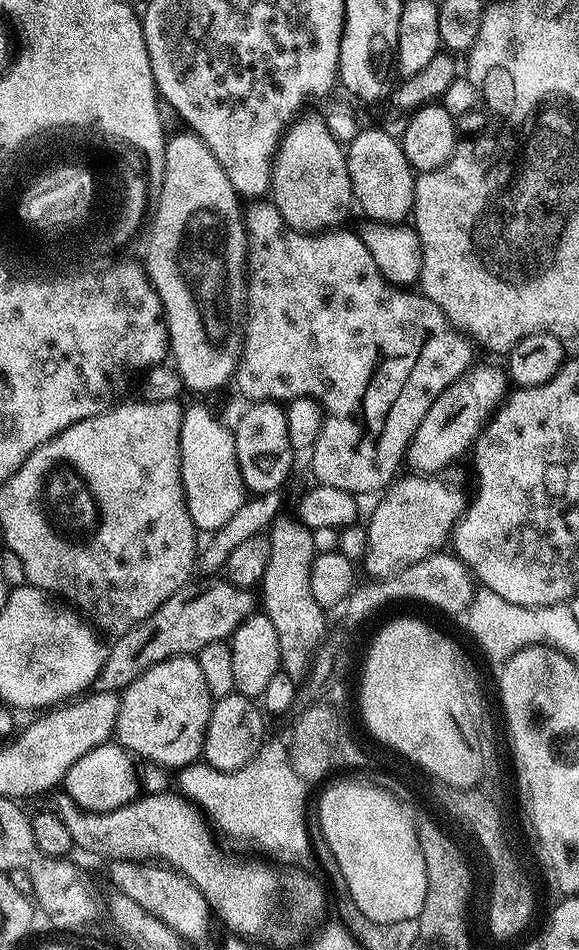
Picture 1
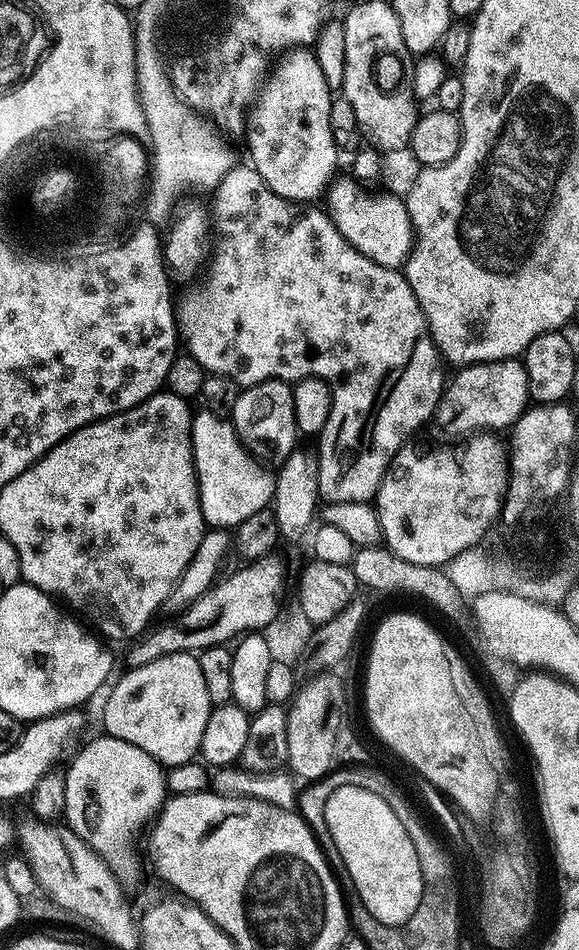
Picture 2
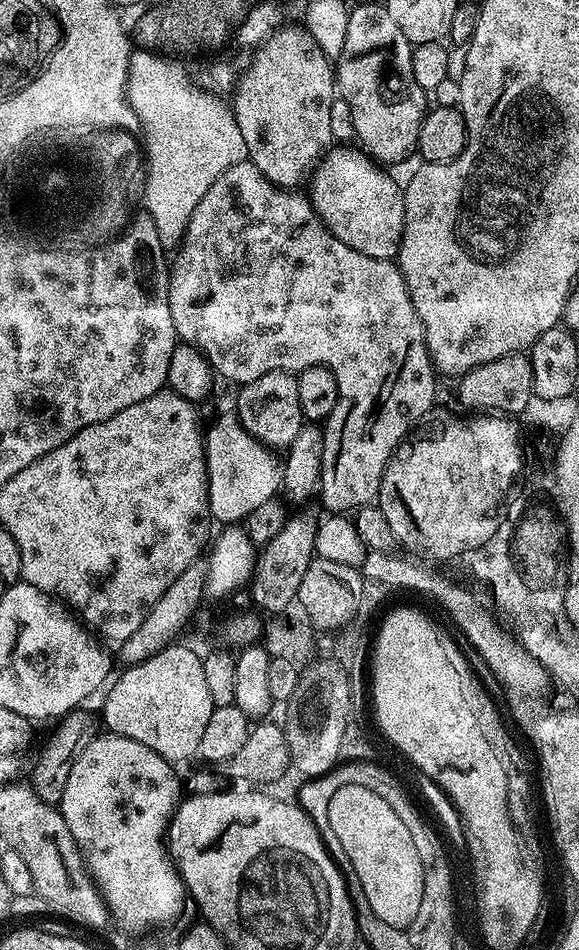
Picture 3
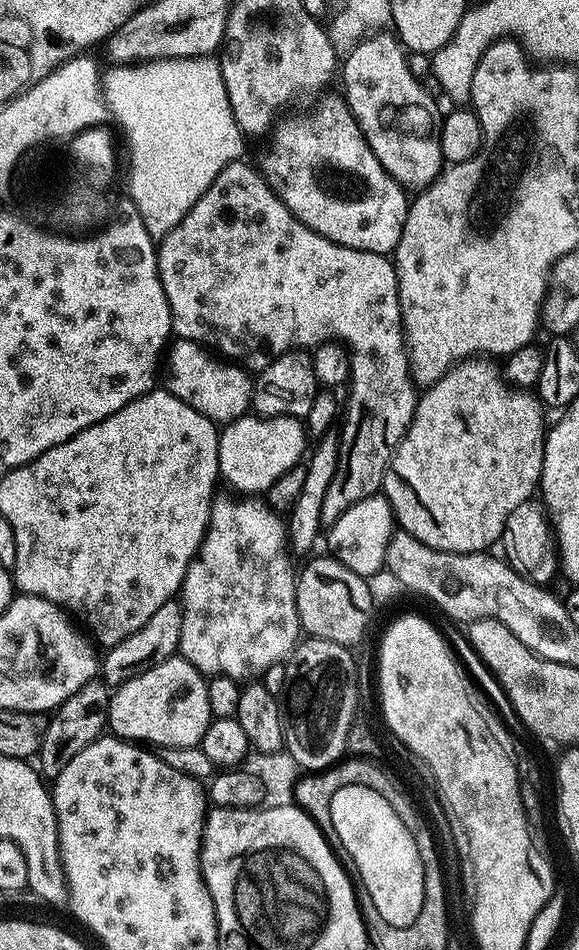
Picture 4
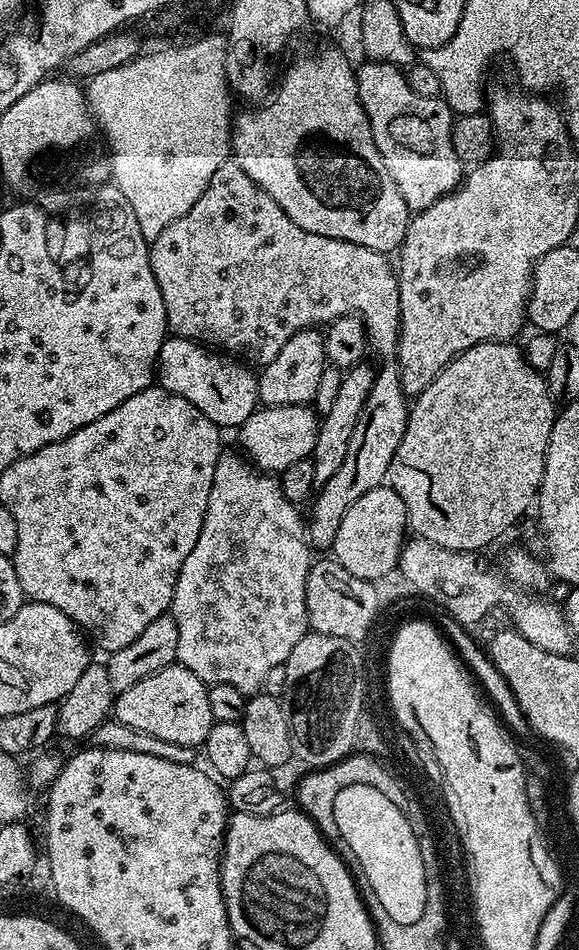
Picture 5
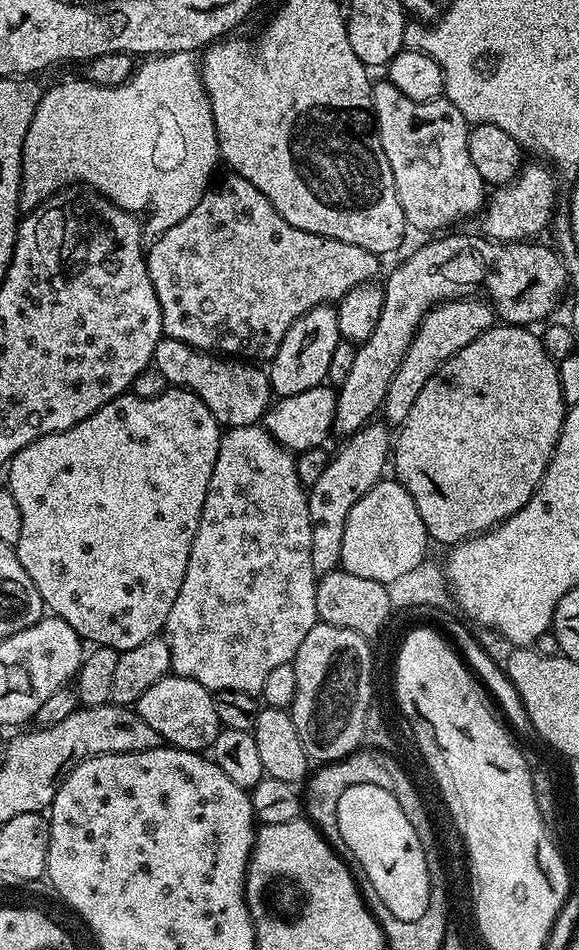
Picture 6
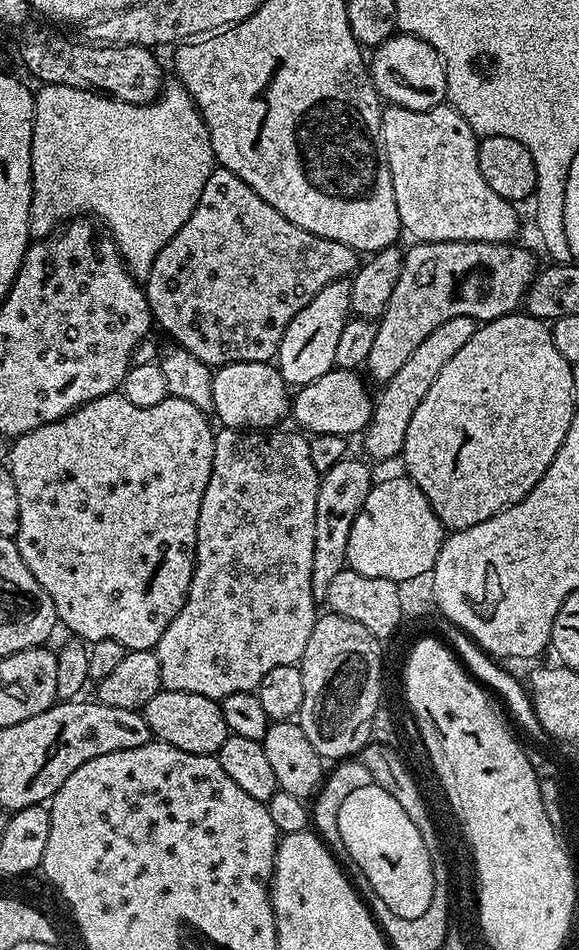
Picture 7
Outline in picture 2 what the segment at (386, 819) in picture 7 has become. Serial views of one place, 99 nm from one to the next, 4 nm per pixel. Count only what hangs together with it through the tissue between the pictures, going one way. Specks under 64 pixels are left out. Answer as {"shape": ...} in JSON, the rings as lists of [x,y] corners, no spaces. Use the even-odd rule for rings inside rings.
{"shape":[[[342,786],[326,802],[326,826],[330,826],[330,838],[334,838],[340,863],[346,866],[352,888],[362,898],[362,906],[378,922],[393,926],[407,924],[422,898],[422,872],[414,843],[388,803],[369,790]]]}

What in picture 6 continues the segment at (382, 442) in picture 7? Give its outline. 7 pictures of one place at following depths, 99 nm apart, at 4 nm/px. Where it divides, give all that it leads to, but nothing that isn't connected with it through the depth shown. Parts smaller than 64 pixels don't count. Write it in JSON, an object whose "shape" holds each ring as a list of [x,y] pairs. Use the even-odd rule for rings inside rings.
{"shape":[[[465,298],[447,300],[445,304],[437,304],[422,318],[410,346],[406,350],[406,358],[402,358],[402,366],[390,378],[390,390],[386,390],[386,398],[382,416],[389,425],[399,426],[410,414],[410,406],[414,406],[418,394],[422,394],[422,386],[430,382],[430,378],[444,365],[462,346],[470,346],[474,338],[478,338],[488,328],[497,323],[498,317],[489,301],[484,298]]]}

